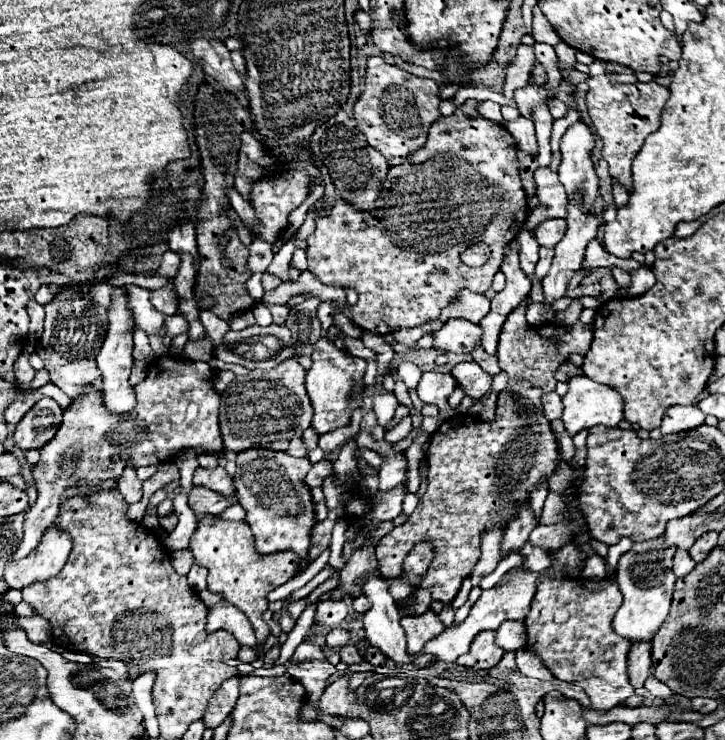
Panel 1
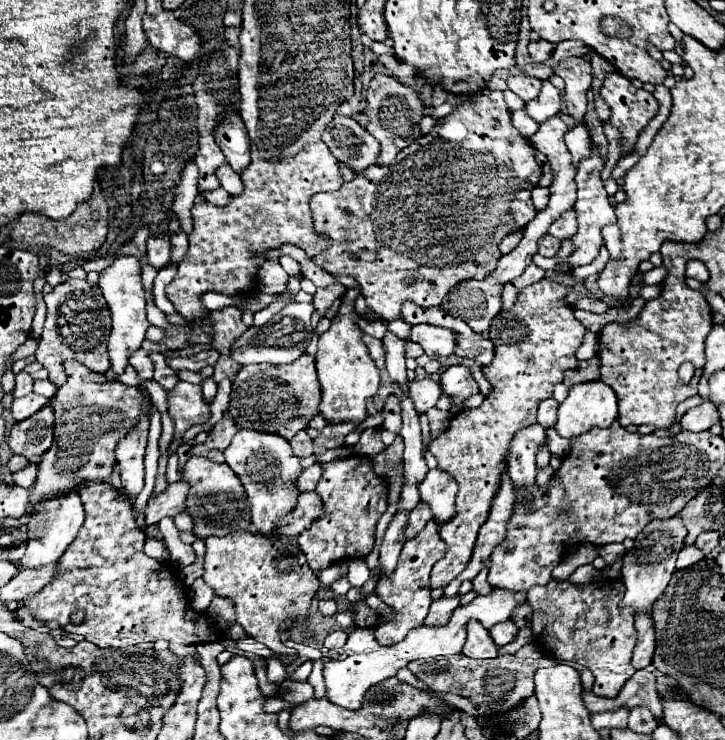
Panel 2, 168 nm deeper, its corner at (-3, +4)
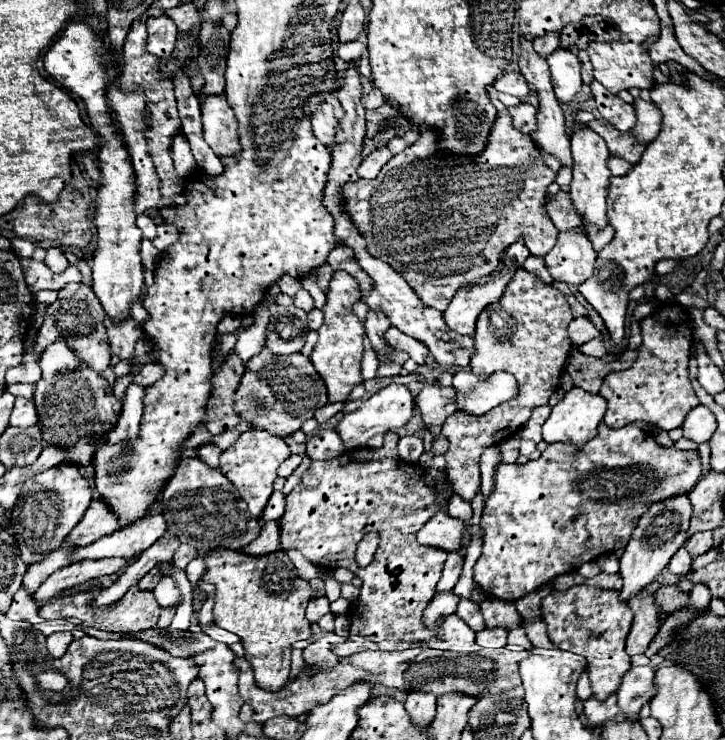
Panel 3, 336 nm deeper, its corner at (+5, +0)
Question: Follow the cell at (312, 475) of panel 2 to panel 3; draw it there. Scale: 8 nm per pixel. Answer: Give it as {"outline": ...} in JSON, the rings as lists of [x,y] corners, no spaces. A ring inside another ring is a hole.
{"outline":[[[274,491],[266,509],[264,509],[264,521],[268,519],[280,519],[282,513],[284,513],[284,507],[286,507],[286,495],[282,491]]]}

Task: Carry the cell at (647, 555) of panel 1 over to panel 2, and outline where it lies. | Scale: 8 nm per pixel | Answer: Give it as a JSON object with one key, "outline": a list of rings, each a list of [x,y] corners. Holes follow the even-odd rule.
{"outline":[[[680,515],[650,521],[644,527],[644,533],[638,533],[638,537],[634,539],[634,549],[628,551],[622,561],[622,581],[626,585],[622,607],[632,607],[634,611],[646,611],[656,603],[656,599],[668,587],[672,573],[676,571],[674,565],[680,549],[684,547],[684,537],[686,537],[686,527],[680,521]]]}

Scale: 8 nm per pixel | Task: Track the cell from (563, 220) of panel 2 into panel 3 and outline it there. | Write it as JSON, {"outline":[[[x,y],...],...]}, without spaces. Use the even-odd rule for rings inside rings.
{"outline":[[[558,191],[554,197],[548,197],[546,209],[548,209],[548,217],[552,219],[552,223],[556,225],[558,231],[578,229],[582,225],[580,215],[576,213],[566,191]]]}

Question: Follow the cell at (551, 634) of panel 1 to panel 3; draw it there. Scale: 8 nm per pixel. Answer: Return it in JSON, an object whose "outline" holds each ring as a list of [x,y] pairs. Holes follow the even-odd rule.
{"outline":[[[576,585],[568,591],[554,591],[544,597],[540,611],[548,625],[550,641],[562,651],[586,657],[592,697],[604,701],[616,693],[622,677],[630,669],[630,657],[624,651],[624,643],[632,625],[632,611],[628,609],[628,603],[620,601],[619,592]]]}

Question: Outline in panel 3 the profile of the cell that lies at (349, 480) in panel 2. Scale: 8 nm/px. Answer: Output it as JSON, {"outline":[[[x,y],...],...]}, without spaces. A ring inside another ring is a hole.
{"outline":[[[388,431],[384,435],[382,449],[356,449],[356,451],[346,451],[346,455],[340,455],[330,461],[312,461],[310,469],[302,475],[302,481],[288,495],[288,507],[280,517],[282,549],[284,551],[296,549],[310,563],[324,569],[346,567],[356,577],[362,579],[360,601],[352,603],[350,611],[354,613],[348,615],[350,637],[346,639],[346,643],[332,647],[332,651],[338,657],[350,657],[362,651],[406,649],[406,647],[412,647],[412,641],[424,641],[428,647],[452,649],[458,653],[476,653],[480,651],[480,645],[476,643],[476,633],[456,614],[444,619],[444,625],[440,627],[438,633],[432,633],[422,625],[420,615],[424,613],[428,601],[436,593],[434,589],[440,579],[448,553],[444,549],[420,545],[416,541],[416,533],[420,531],[420,527],[432,517],[432,513],[436,513],[436,501],[434,501],[432,489],[428,489],[424,483],[424,469],[418,463],[406,463],[398,457],[398,451],[396,451],[398,439],[400,437],[394,431]],[[370,531],[378,533],[380,545],[376,549],[372,563],[366,569],[360,569],[354,561],[356,545]]]}

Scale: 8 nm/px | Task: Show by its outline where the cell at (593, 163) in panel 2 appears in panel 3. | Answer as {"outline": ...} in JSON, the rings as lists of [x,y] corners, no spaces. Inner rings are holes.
{"outline":[[[588,127],[576,131],[570,139],[572,143],[572,157],[574,157],[574,177],[570,183],[570,199],[576,207],[576,211],[580,213],[584,225],[582,229],[588,231],[588,225],[594,225],[596,229],[604,229],[606,221],[606,187],[608,187],[608,179],[610,179],[610,169],[606,167],[606,159],[608,159],[608,147],[604,143],[604,139],[600,135],[596,135],[594,131],[590,131]]]}

